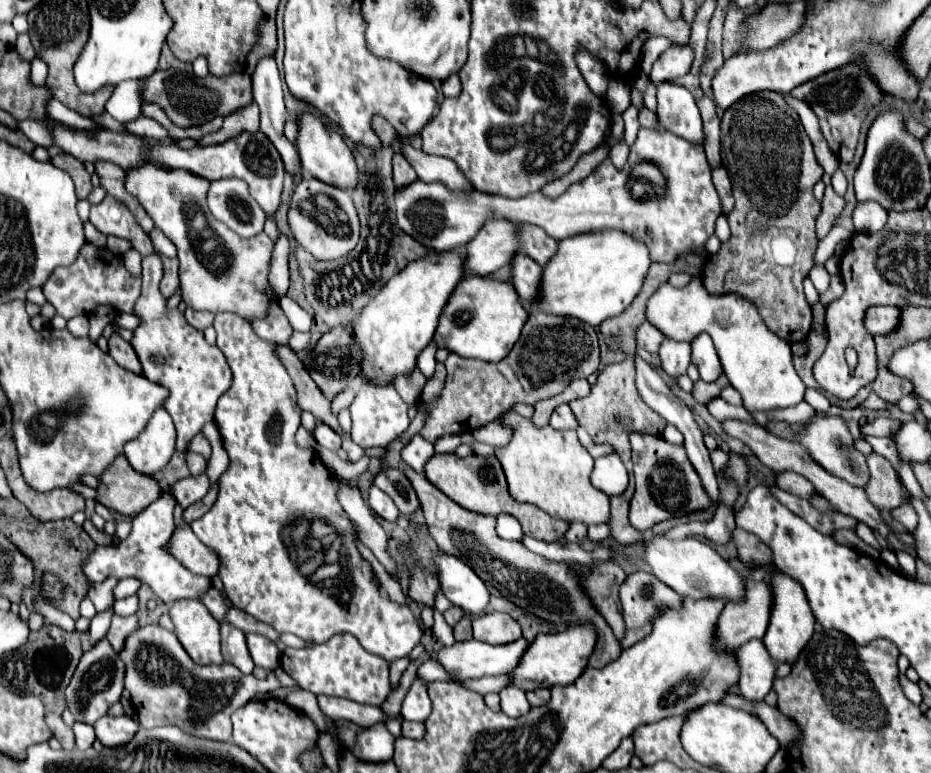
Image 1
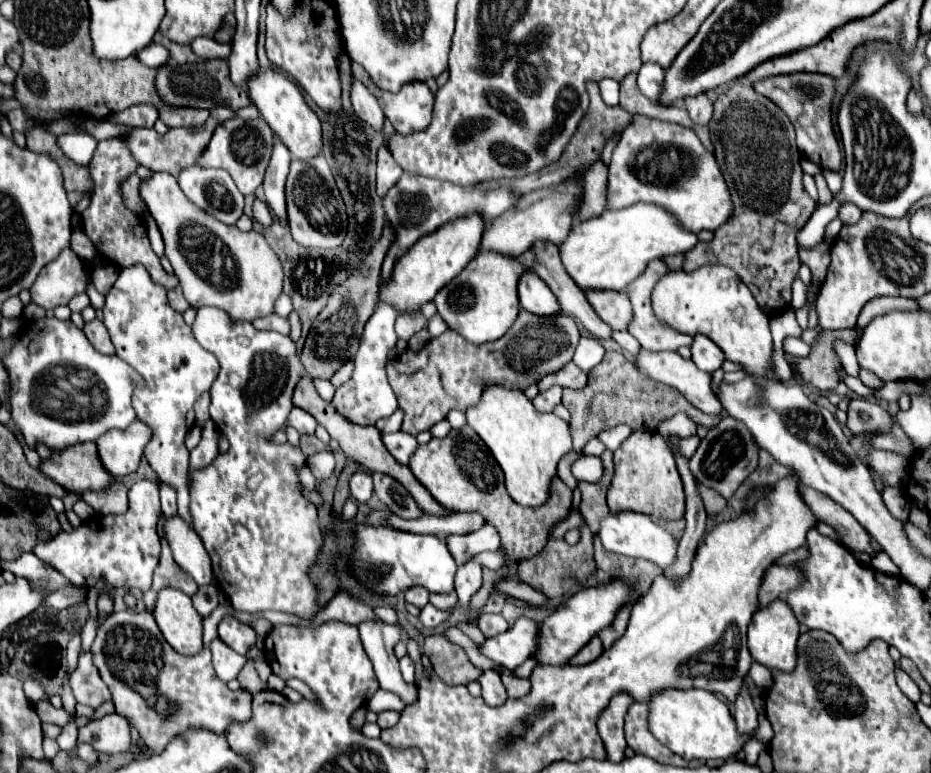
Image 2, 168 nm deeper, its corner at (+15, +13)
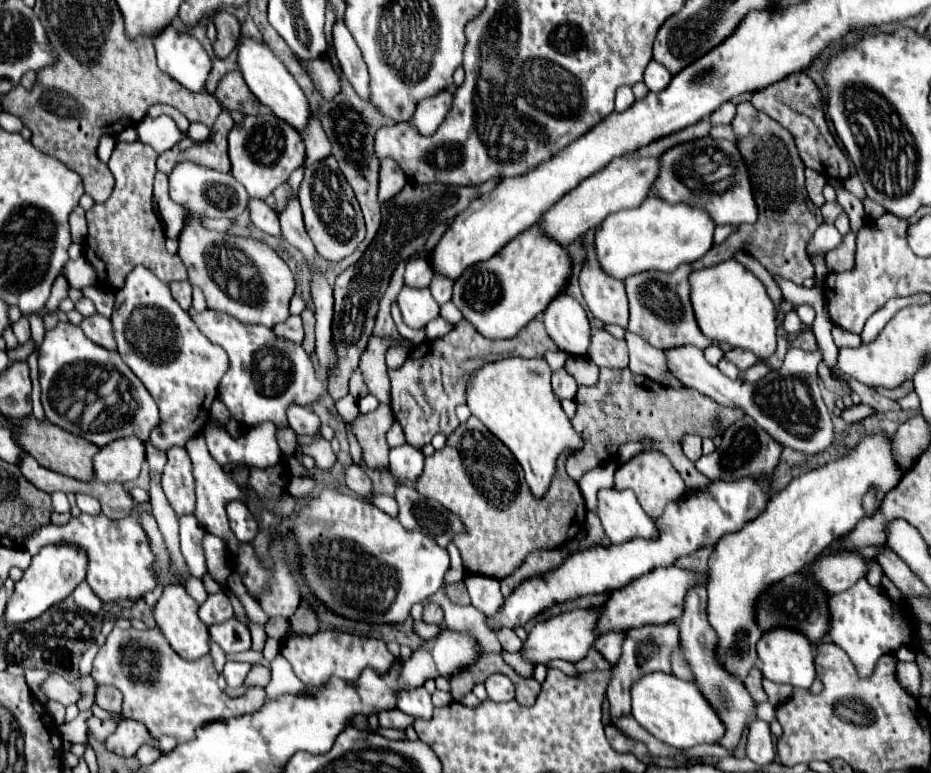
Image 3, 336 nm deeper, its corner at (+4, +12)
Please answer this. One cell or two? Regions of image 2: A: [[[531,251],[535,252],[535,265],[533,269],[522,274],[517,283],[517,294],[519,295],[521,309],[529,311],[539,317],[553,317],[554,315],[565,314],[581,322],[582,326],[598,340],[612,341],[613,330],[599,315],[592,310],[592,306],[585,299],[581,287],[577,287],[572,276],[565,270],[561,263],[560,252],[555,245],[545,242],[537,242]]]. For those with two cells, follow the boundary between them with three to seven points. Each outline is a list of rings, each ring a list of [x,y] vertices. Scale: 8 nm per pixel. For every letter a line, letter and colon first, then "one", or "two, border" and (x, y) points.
A: two, border (532, 269), (556, 297), (563, 313)

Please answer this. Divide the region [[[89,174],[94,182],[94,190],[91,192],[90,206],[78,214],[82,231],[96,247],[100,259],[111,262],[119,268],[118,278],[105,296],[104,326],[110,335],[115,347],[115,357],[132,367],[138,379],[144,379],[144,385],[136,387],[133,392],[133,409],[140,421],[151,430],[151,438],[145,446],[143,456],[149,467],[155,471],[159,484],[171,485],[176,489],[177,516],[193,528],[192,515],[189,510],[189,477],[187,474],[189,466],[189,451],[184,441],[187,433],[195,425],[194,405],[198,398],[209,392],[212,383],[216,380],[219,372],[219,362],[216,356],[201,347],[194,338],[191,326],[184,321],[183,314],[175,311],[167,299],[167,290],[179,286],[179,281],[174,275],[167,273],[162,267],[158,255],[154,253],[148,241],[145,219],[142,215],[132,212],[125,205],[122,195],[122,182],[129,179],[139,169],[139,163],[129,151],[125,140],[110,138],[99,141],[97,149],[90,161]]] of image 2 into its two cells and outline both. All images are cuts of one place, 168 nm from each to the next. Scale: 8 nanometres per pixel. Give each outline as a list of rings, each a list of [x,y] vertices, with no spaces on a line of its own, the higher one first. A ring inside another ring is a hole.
[[[110,138],[99,141],[88,168],[94,182],[94,190],[90,194],[90,206],[78,215],[82,231],[96,247],[98,257],[111,262],[119,269],[137,264],[142,265],[148,271],[152,281],[164,289],[170,290],[179,286],[177,277],[162,268],[158,255],[150,247],[144,217],[132,212],[125,205],[121,190],[122,182],[129,179],[139,169],[139,163],[129,151],[125,140]]]
[[[132,265],[121,268],[118,272],[117,281],[105,296],[104,326],[110,335],[115,347],[115,357],[132,367],[138,379],[144,379],[144,385],[136,387],[133,392],[133,409],[140,421],[151,430],[151,438],[145,446],[143,456],[149,467],[155,471],[159,484],[171,485],[176,489],[177,516],[193,528],[192,515],[189,510],[189,477],[187,474],[189,466],[189,451],[184,441],[187,433],[195,425],[194,405],[198,398],[209,392],[212,383],[216,380],[219,372],[219,362],[216,356],[201,347],[194,338],[191,326],[184,321],[183,314],[175,311],[167,299],[167,289],[152,281],[148,271],[142,265]]]

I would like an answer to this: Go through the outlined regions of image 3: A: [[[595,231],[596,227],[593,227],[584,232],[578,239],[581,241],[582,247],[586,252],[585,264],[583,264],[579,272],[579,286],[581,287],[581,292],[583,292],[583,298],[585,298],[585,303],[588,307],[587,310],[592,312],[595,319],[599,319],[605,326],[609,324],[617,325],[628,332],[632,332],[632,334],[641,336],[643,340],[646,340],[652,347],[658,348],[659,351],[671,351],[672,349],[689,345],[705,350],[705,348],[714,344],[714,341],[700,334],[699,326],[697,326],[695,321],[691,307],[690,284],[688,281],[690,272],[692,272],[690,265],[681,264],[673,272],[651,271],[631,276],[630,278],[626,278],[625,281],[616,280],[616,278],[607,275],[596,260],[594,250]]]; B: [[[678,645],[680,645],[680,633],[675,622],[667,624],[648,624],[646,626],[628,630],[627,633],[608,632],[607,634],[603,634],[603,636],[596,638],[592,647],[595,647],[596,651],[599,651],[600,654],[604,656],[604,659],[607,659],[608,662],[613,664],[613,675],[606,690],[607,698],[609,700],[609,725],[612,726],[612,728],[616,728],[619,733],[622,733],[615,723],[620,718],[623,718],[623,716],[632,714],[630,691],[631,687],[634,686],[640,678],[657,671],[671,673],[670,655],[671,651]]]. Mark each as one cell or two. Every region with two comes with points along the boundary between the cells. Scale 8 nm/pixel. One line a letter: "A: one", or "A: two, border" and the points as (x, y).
A: two, border (624, 281), (629, 313), (626, 328)
B: two, border (627, 633), (622, 644), (621, 653), (614, 665)

